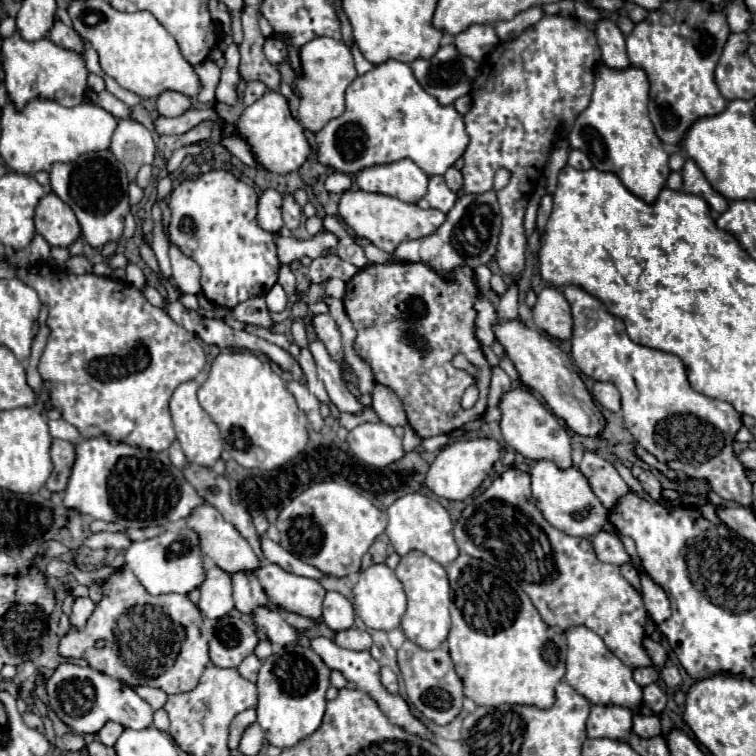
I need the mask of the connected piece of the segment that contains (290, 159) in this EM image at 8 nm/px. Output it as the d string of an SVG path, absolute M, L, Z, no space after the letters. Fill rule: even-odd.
M268 91L256 103L248 105L240 113L234 125L234 135L242 137L250 145L256 167L276 173L276 175L286 175L290 171L296 171L308 159L308 153L310 153L304 127L300 125L300 121L296 121L290 115L288 101L280 93L274 93L274 91Z

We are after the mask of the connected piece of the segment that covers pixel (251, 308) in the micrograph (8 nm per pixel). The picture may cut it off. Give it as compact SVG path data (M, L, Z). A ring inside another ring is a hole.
M252 297L246 299L242 303L238 303L232 309L232 317L242 321L242 323L252 323L252 325L262 325L262 327L272 327L272 319L270 313L266 309L266 301L264 297Z

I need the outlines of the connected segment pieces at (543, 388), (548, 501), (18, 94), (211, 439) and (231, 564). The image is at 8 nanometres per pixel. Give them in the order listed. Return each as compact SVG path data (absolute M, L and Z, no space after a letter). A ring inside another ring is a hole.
M518 319L514 321L500 321L500 325L496 325L496 337L502 343L502 347L508 353L508 359L516 365L520 379L536 393L540 393L544 397L544 401L548 403L548 407L552 409L552 413L556 417L560 417L566 427L578 435L584 437L596 437L604 431L606 427L606 419L600 413L600 409L594 405L592 395L588 393L584 381L580 379L580 375L576 373L570 357L556 345L550 341L550 337L546 337L540 331L528 329L524 323L520 323Z
M536 461L536 465L530 469L530 477L532 503L540 509L550 525L574 537L592 537L602 531L604 523L608 521L608 509L600 503L600 499L596 499L596 495L592 495L588 481L584 479L584 475L580 475L576 467L562 471L552 461Z
M16 31L12 37L2 41L2 67L4 67L4 85L14 109L24 109L32 99L52 99L64 107L80 105L86 97L86 77L88 69L80 55L68 51L50 39L24 41Z
M196 379L178 385L174 395L170 397L170 413L172 413L176 437L182 445L182 451L184 451L186 459L190 463L196 463L196 465L202 465L202 467L214 467L214 463L220 459L220 453L222 453L222 439L220 439L220 431L218 431L216 423L200 407L200 403L196 399L198 387L200 387L200 383Z
M202 501L198 507L192 509L192 513L186 517L186 527L198 533L202 555L206 559L214 561L226 573L236 573L236 571L242 571L242 569L254 571L256 567L260 567L260 561L256 559L248 541L236 531L236 527L232 527L232 523L226 523L224 517L220 515L220 511L216 507L212 507L208 501Z

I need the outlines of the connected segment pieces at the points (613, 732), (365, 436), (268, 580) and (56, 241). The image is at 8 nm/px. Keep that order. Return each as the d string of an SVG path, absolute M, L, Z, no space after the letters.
M590 705L586 721L588 737L628 739L632 731L632 711L620 705Z
M362 423L348 433L346 441L360 461L378 469L388 467L406 455L402 439L396 437L386 423Z
M266 563L254 573L270 603L290 613L320 619L320 607L326 591L316 579L292 575L274 563Z
M46 193L36 207L36 231L52 247L70 247L80 237L80 225L74 211L56 195Z

